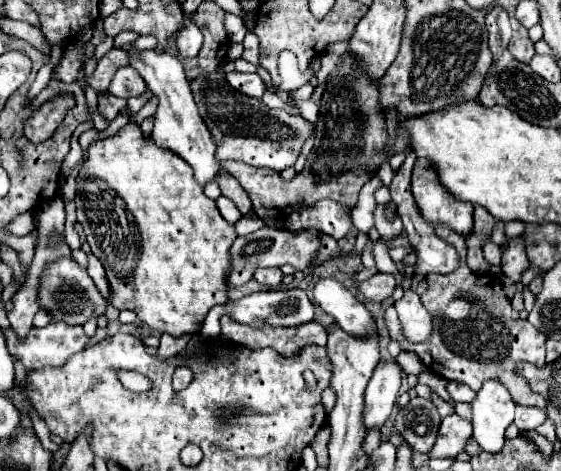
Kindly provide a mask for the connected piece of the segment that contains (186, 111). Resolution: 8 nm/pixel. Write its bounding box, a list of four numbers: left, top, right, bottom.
[122,43,220,187]

